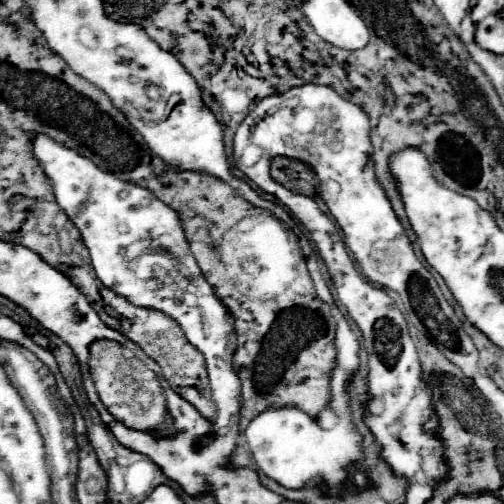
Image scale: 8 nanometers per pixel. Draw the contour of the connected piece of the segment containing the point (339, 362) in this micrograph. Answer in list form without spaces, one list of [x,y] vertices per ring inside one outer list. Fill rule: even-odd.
[[[334,317],[334,321],[336,321],[336,341],[334,341],[336,365],[330,373],[332,397],[328,401],[328,413],[334,415],[338,423],[326,429],[320,425],[316,417],[308,417],[308,413],[304,413],[302,409],[296,409],[296,405],[286,405],[276,409],[264,409],[260,415],[256,415],[250,421],[250,425],[244,431],[258,467],[270,479],[278,481],[284,487],[296,489],[310,481],[322,479],[324,483],[328,483],[330,493],[338,493],[344,481],[348,479],[348,465],[358,461],[362,455],[360,451],[362,437],[352,427],[348,397],[344,393],[344,385],[350,373],[358,367],[358,339],[344,317]]]

